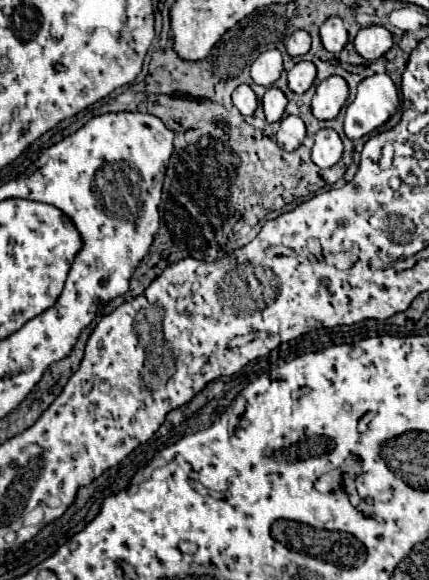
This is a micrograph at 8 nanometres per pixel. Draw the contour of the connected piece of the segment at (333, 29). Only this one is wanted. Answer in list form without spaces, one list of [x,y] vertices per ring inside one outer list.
[[[337,16],[327,18],[325,24],[321,26],[321,40],[323,40],[325,50],[341,52],[343,46],[347,44],[347,30],[345,30],[343,20]]]

